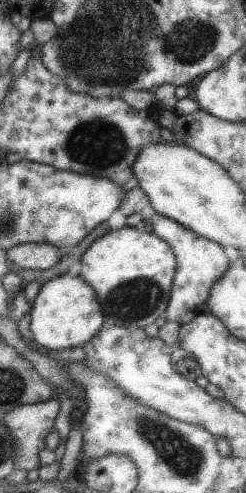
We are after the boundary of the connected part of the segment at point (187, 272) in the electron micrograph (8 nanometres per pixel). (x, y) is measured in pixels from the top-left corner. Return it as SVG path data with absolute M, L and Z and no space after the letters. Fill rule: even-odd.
M157 212L150 217L144 218L145 231L159 236L165 240L175 254L176 270L173 278L169 303L167 304L165 314L168 322L177 322L178 324L186 324L189 320L195 319L196 316L209 314L207 309L207 300L211 294L212 287L228 271L229 262L225 246L218 244L213 240L208 240L191 230L188 230L182 224L162 216Z

